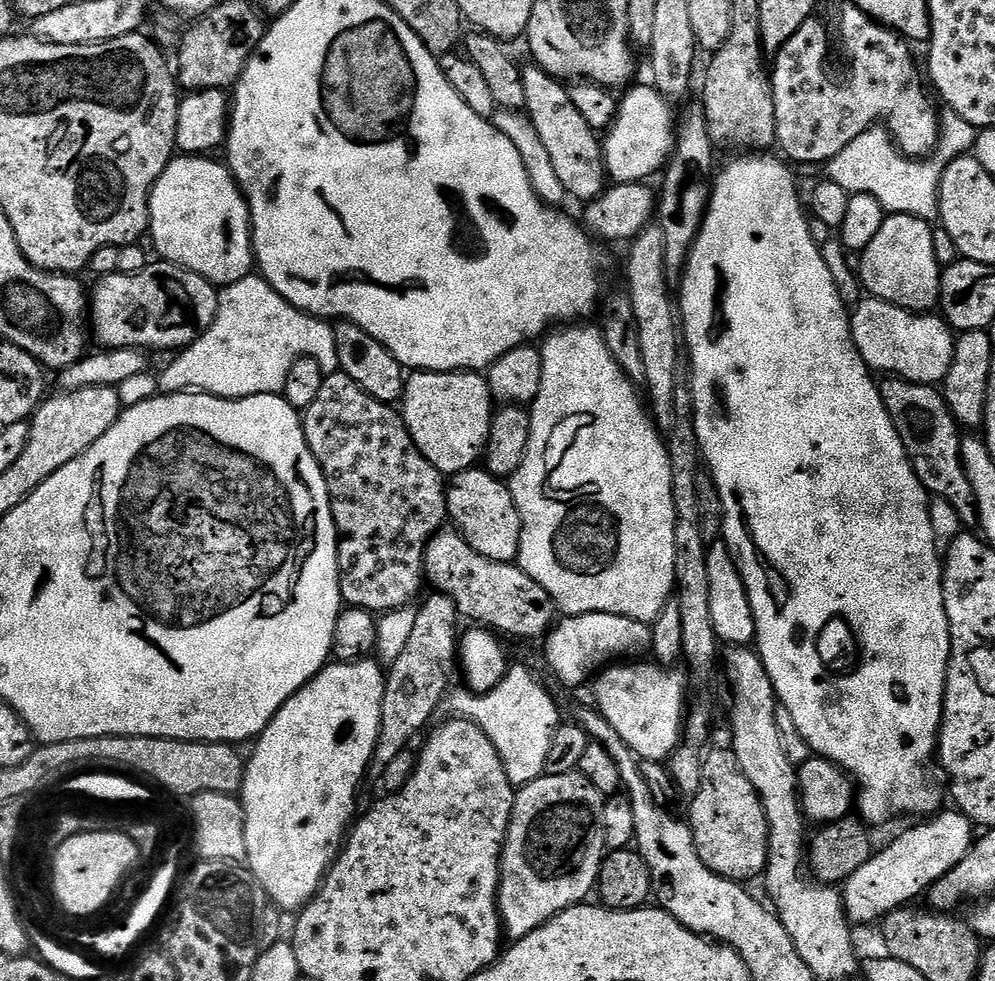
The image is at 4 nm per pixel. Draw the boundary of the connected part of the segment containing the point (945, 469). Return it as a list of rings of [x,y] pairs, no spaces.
[[[884,378],[879,381],[880,397],[890,414],[890,422],[894,422],[894,430],[898,430],[898,438],[902,438],[902,446],[912,463],[918,482],[935,499],[950,502],[954,506],[954,514],[958,514],[961,525],[975,525],[976,503],[974,492],[970,490],[970,480],[960,458],[961,429],[956,419],[950,414],[943,395],[931,384],[915,384],[899,378]]]

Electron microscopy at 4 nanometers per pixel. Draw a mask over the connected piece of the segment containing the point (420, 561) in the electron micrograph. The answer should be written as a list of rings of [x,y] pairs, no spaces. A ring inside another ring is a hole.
[[[334,372],[325,375],[323,379],[320,389],[316,392],[316,397],[309,402],[308,409],[303,409],[302,423],[304,425],[304,437],[314,454],[314,458],[319,462],[321,470],[324,471],[324,477],[328,483],[328,493],[332,499],[332,517],[336,523],[336,535],[340,545],[338,550],[340,598],[345,605],[353,608],[364,608],[373,614],[392,612],[395,608],[406,607],[412,599],[415,601],[421,595],[420,587],[425,587],[424,546],[430,542],[430,538],[434,533],[445,527],[448,520],[446,480],[442,473],[418,450],[414,438],[408,432],[408,427],[404,425],[403,415],[393,405],[383,404],[374,398],[370,398],[370,394],[366,394],[366,390],[362,390],[362,386],[358,386],[358,382],[351,380],[345,372]]]

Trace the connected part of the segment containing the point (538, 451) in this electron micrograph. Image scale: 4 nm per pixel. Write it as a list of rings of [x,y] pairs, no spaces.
[[[572,322],[567,326],[560,326],[549,331],[543,337],[540,357],[542,358],[542,386],[538,390],[536,399],[530,405],[532,429],[528,453],[522,466],[518,466],[518,470],[510,478],[512,497],[516,503],[522,526],[518,557],[520,569],[530,574],[530,578],[534,578],[534,582],[538,582],[538,586],[542,586],[542,590],[550,594],[557,609],[565,617],[601,612],[634,618],[638,622],[651,625],[652,621],[658,618],[665,604],[673,599],[676,586],[676,571],[674,570],[676,511],[670,486],[670,458],[665,437],[656,427],[641,393],[640,396],[636,393],[639,392],[637,385],[629,380],[623,368],[620,368],[618,362],[611,356],[599,327],[591,328],[588,322]]]

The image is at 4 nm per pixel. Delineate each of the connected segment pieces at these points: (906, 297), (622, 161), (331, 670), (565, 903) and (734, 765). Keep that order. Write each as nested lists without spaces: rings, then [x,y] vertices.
[[[885,215],[882,230],[874,234],[870,246],[859,253],[858,275],[869,297],[909,308],[911,312],[928,314],[940,303],[942,266],[934,258],[933,225],[917,216]]]
[[[651,83],[637,88],[629,87],[625,96],[619,97],[620,109],[616,121],[603,137],[604,171],[609,181],[616,184],[639,184],[647,181],[667,165],[676,142],[673,105]]]
[[[375,659],[356,660],[353,664],[329,662],[321,668],[320,673],[310,682],[306,682],[298,691],[284,703],[274,714],[274,718],[260,733],[254,758],[246,764],[244,769],[244,785],[239,790],[238,799],[244,805],[244,825],[246,826],[246,854],[247,867],[256,875],[256,880],[264,888],[264,895],[269,901],[285,913],[295,913],[303,909],[304,905],[320,890],[324,877],[328,875],[338,853],[342,848],[342,841],[353,823],[352,811],[356,808],[356,791],[360,783],[365,783],[368,765],[372,763],[372,755],[378,742],[380,723],[382,722],[382,698],[384,697],[385,669],[375,664]]]
[[[579,770],[570,774],[540,776],[517,791],[508,833],[504,839],[504,852],[500,855],[500,893],[496,895],[500,922],[509,941],[526,938],[526,934],[538,930],[538,926],[562,910],[585,903],[591,897],[588,896],[591,892],[593,895],[606,855],[602,830],[605,799]]]
[[[727,747],[720,748],[703,757],[704,769],[702,770],[702,782],[696,795],[691,797],[692,820],[690,827],[692,837],[696,843],[696,849],[701,862],[727,880],[748,882],[751,876],[759,877],[768,864],[768,823],[764,807],[760,805],[760,795],[750,786],[746,774],[738,766],[738,758]]]

